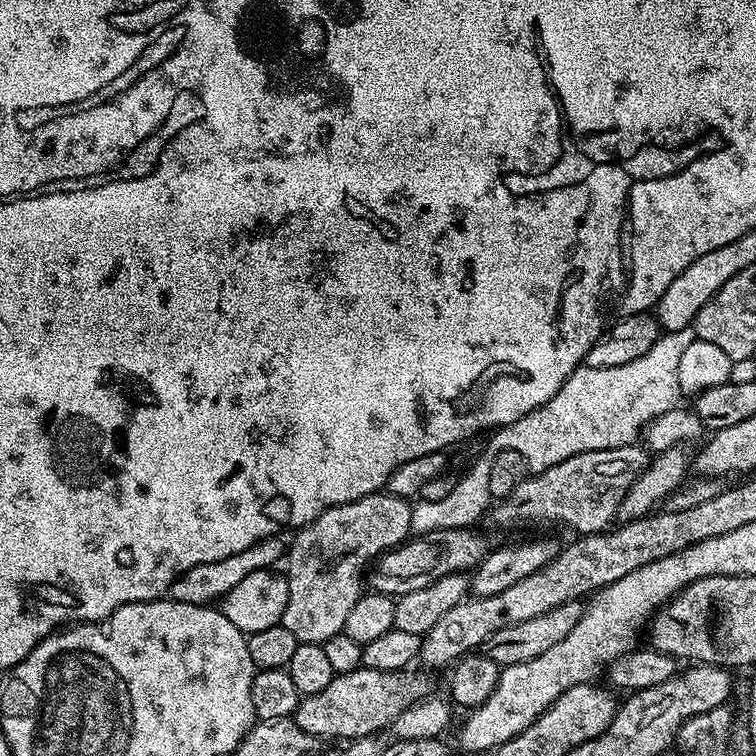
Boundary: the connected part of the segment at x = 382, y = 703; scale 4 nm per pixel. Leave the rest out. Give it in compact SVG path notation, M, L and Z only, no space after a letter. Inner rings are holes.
M361 666L353 672L337 674L326 690L303 697L296 707L294 719L296 725L317 741L340 739L340 742L351 742L360 736L380 734L383 728L384 731L389 729L402 710L425 699L429 692L427 678L415 676L412 670L383 672Z

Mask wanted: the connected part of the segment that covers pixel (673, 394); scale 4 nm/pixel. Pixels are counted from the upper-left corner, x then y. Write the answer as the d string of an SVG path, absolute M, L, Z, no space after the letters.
M690 325L682 330L663 333L646 354L633 362L626 362L623 366L590 367L581 364L548 402L536 407L530 414L516 419L514 423L493 431L489 451L496 454L510 450L524 456L528 470L533 473L545 472L550 466L564 462L575 454L588 453L590 450L616 449L618 446L635 443L648 422L677 407L678 398L681 399L682 396L678 386L679 359L695 340L696 329Z

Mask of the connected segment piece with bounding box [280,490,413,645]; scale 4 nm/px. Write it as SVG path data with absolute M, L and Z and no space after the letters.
M381 490L354 502L327 508L325 512L318 514L318 518L314 518L314 522L293 535L296 537L292 542L290 540L290 547L286 552L287 559L292 559L292 573L288 572L286 576L289 582L289 601L280 623L286 630L290 630L290 634L294 634L296 641L324 645L330 638L344 631L346 617L350 615L350 610L354 610L354 602L358 602L362 595L370 565L376 557L409 539L412 532L412 507L407 499Z

